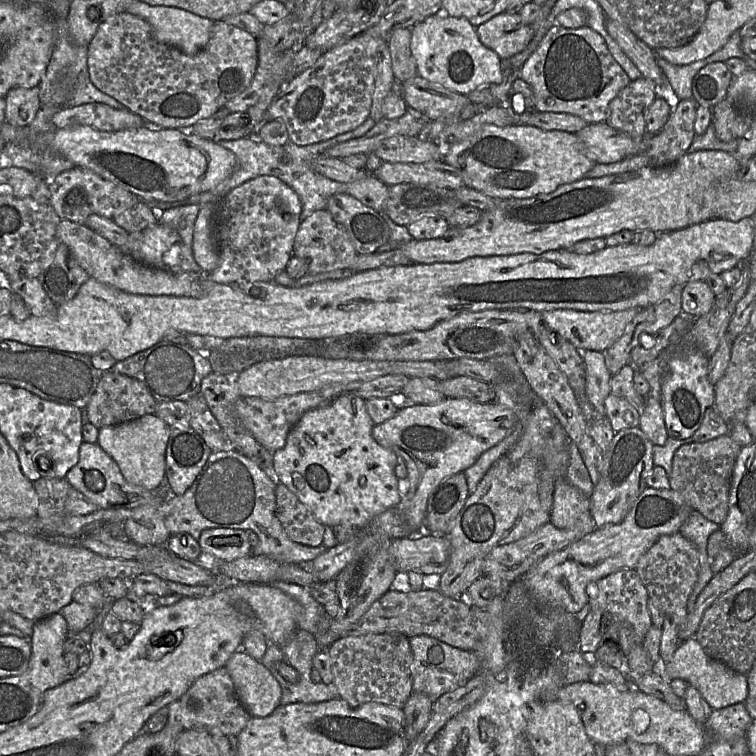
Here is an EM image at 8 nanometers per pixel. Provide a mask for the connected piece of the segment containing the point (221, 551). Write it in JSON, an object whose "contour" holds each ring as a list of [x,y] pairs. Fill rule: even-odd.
{"contour":[[[205,529],[197,542],[202,553],[211,554],[218,560],[232,561],[251,553],[249,534],[242,529]]]}

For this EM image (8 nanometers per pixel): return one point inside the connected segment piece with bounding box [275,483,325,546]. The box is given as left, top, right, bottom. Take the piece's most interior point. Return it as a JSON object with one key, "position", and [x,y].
{"position":[299,523]}

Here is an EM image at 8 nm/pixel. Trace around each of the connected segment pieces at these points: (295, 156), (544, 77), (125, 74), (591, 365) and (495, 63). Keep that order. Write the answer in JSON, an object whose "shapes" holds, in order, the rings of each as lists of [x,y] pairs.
{"shapes":[[[[368,117],[366,121],[364,121],[360,126],[356,127],[353,130],[350,130],[348,132],[338,134],[330,139],[317,142],[314,144],[308,144],[308,145],[298,145],[295,144],[292,141],[287,142],[284,145],[281,146],[275,146],[270,145],[262,140],[258,140],[255,138],[247,138],[243,137],[237,140],[219,140],[214,141],[220,146],[230,150],[232,153],[234,153],[236,157],[236,166],[231,175],[226,178],[222,183],[220,183],[213,191],[211,192],[205,192],[205,193],[213,193],[215,195],[215,201],[220,200],[223,196],[225,196],[230,190],[233,188],[241,185],[242,183],[253,179],[255,177],[261,176],[261,175],[270,175],[275,176],[282,180],[284,183],[286,183],[288,186],[290,186],[300,197],[301,203],[302,203],[302,212],[300,214],[300,220],[304,220],[307,217],[309,217],[312,213],[318,210],[326,209],[328,199],[339,193],[346,193],[347,190],[347,183],[335,181],[332,179],[329,179],[325,177],[324,175],[316,172],[313,168],[311,168],[311,161],[316,158],[319,155],[325,155],[326,151],[330,149],[331,147],[335,146],[338,143],[357,138],[360,136],[363,136],[365,133],[367,133],[374,125],[376,124],[376,121],[372,118]]],[[[556,23],[524,62],[519,77],[532,87],[535,110],[569,113],[587,123],[606,122],[610,102],[631,81],[599,33],[588,25],[565,28]]],[[[125,11],[111,15],[99,25],[95,36],[88,45],[87,67],[90,80],[97,89],[116,99],[126,109],[141,116],[148,124],[152,125],[152,127],[188,130],[199,120],[208,118],[215,114],[219,109],[223,108],[228,101],[240,94],[251,84],[258,62],[257,48],[258,38],[256,36],[220,20],[214,22],[211,38],[207,46],[198,54],[189,56],[176,48],[160,42],[148,22]]],[[[582,351],[585,361],[585,393],[589,402],[600,414],[605,415],[605,398],[611,394],[612,374],[605,365],[602,352]]],[[[442,7],[436,14],[411,27],[410,49],[417,65],[417,75],[443,87],[468,95],[482,85],[498,84],[503,80],[501,58],[479,40],[476,27],[464,17],[452,17]]]]}

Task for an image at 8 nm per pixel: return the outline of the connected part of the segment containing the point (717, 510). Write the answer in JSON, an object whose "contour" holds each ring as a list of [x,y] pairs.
{"contour":[[[729,435],[703,443],[689,443],[678,448],[673,456],[670,489],[679,492],[691,509],[706,519],[721,524],[729,510],[729,491],[736,459],[742,445]]]}

